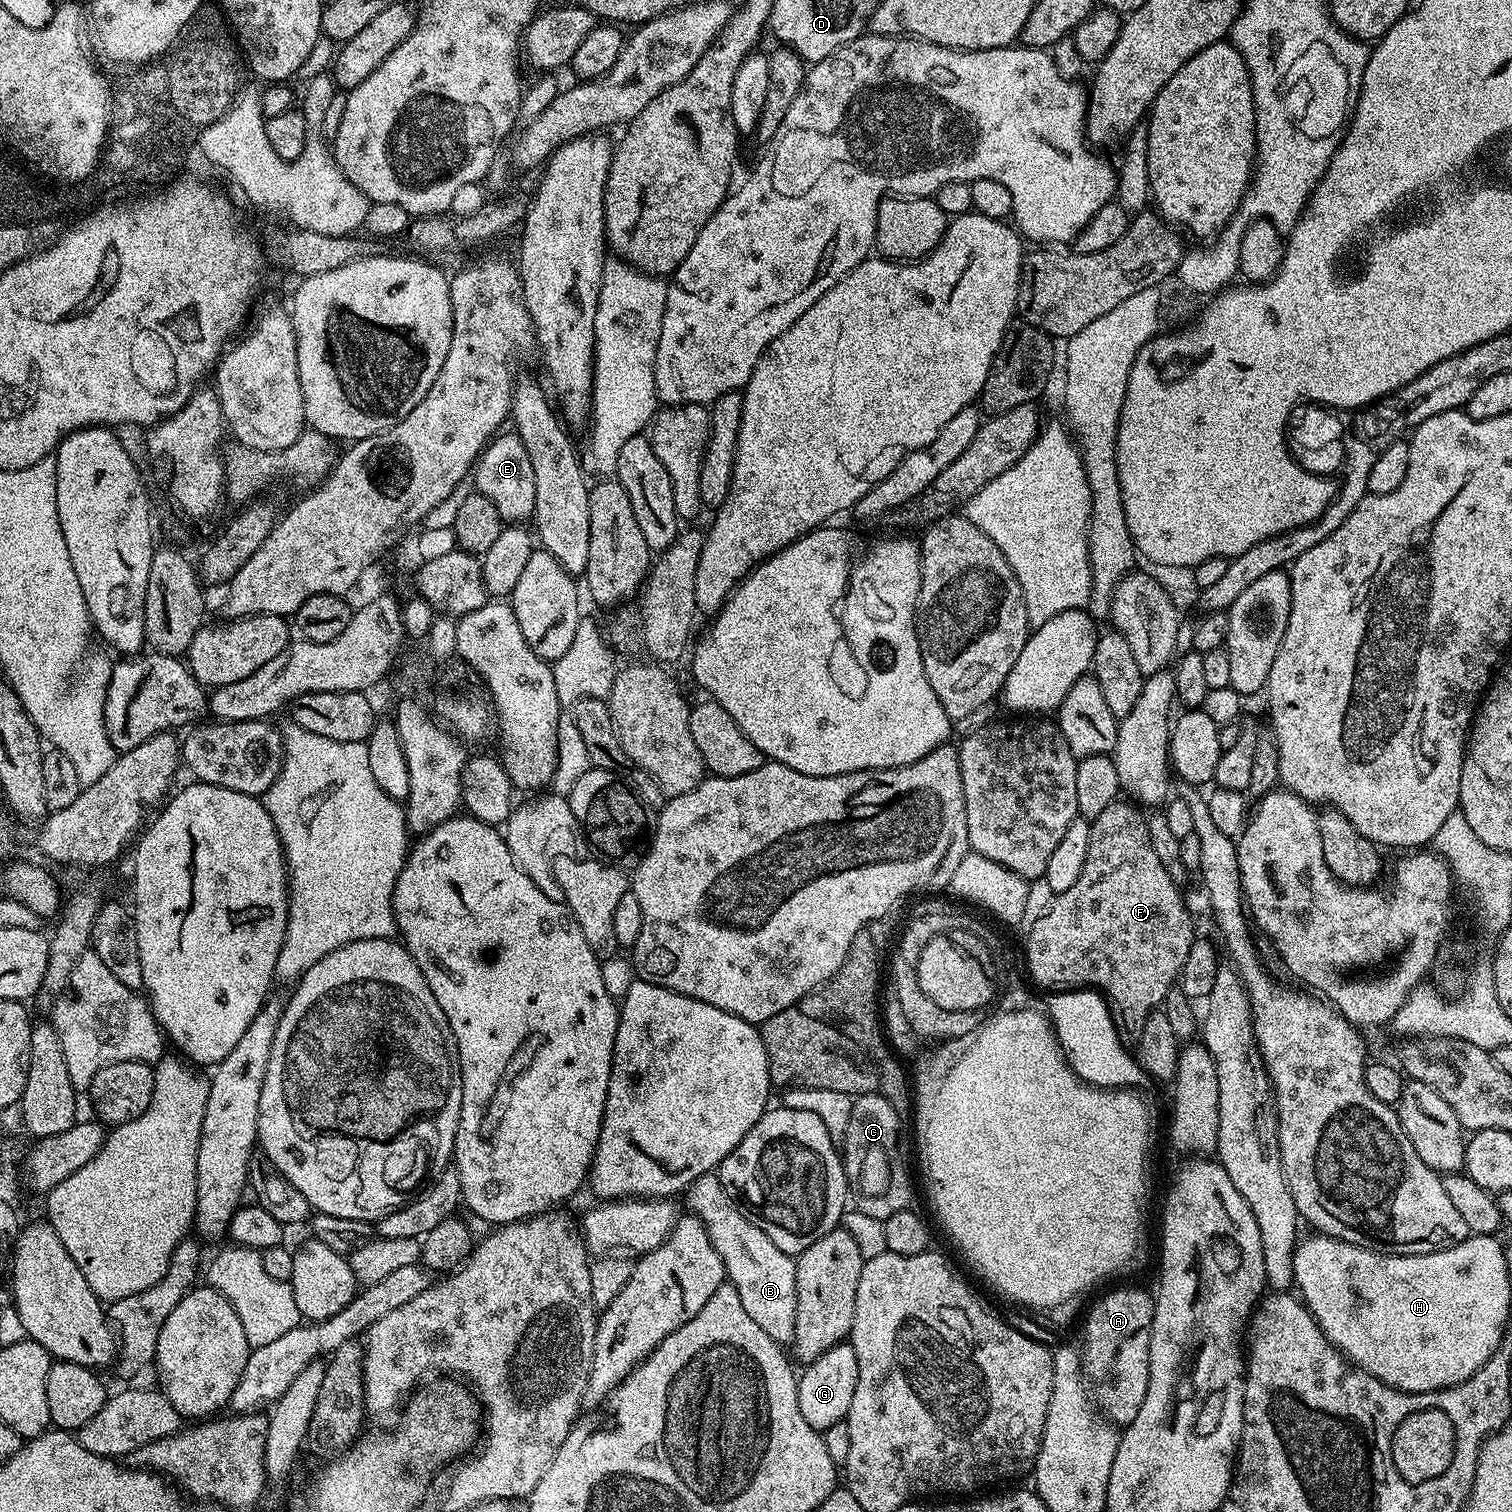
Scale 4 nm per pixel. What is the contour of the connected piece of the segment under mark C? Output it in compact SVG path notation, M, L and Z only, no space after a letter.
M865 1094L853 1099L850 1110L849 1125L846 1126L842 1141L842 1159L844 1172L848 1175L850 1200L854 1208L871 1218L885 1220L890 1214L898 1214L898 1210L909 1207L912 1200L912 1184L908 1181L908 1172L900 1161L900 1120L901 1113L890 1106L890 1102L879 1094Z

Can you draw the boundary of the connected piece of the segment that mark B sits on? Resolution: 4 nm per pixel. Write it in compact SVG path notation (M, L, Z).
M719 1175L698 1177L686 1189L687 1196L687 1211L697 1216L710 1234L710 1242L714 1242L714 1250L718 1250L718 1258L722 1258L724 1263L727 1283L733 1284L738 1290L738 1298L742 1298L746 1314L750 1314L750 1319L761 1330L766 1330L766 1334L770 1334L776 1344L791 1345L794 1338L794 1314L798 1306L795 1259L789 1253L778 1250L778 1246L774 1246L774 1242L770 1242L770 1238L758 1230L756 1221L745 1215L737 1201L726 1194Z

